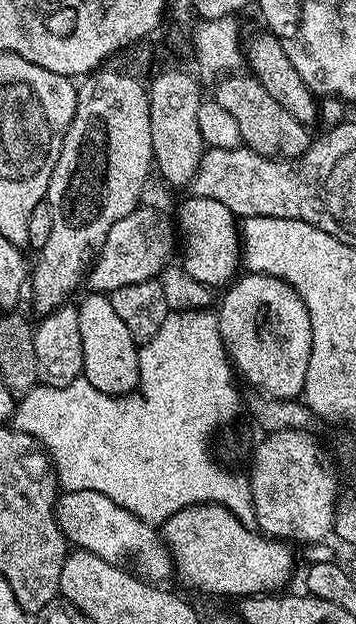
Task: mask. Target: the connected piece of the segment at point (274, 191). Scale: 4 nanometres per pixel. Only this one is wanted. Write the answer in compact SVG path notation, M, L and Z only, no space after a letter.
M250 148L204 149L199 169L193 175L193 194L198 198L212 198L225 204L229 212L245 218L294 218L297 202L287 198L291 186L292 163L285 158L268 158Z

